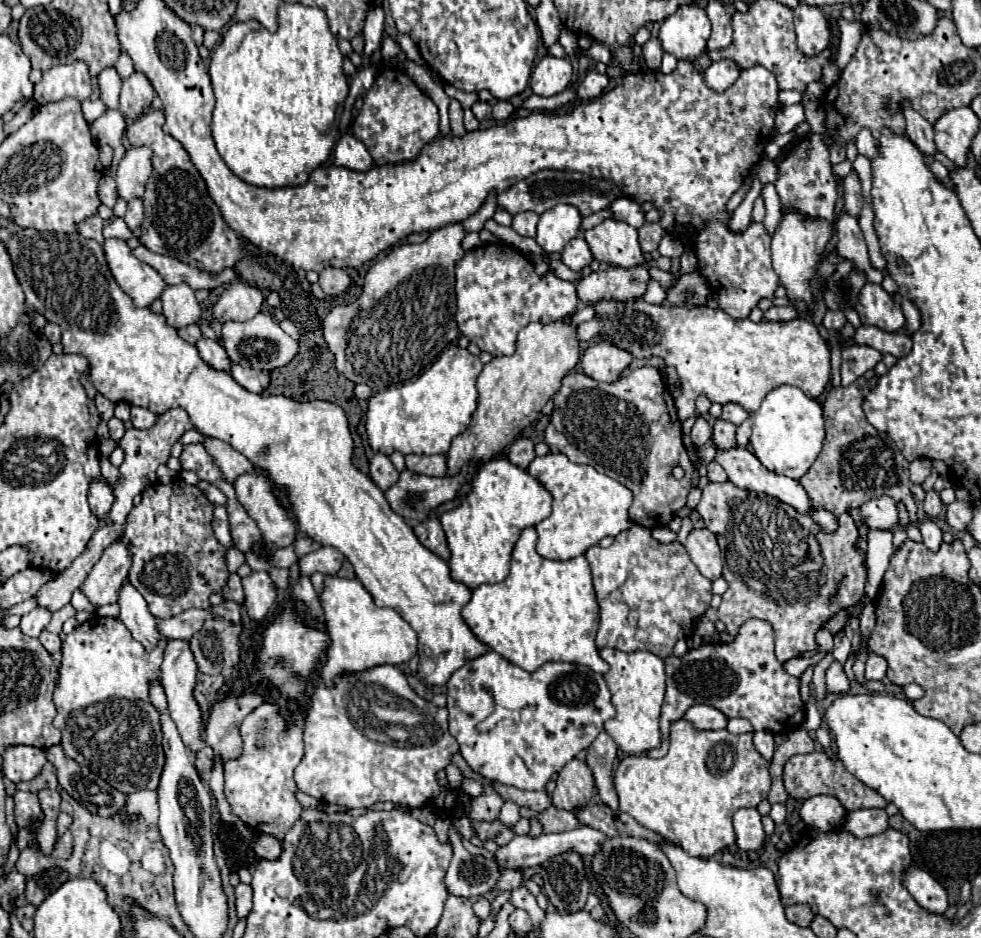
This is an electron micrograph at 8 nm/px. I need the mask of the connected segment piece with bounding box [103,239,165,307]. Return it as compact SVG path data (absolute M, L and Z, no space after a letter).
M105 239L103 251L117 285L137 307L149 307L157 297L161 297L165 281L153 267L139 261L123 239Z

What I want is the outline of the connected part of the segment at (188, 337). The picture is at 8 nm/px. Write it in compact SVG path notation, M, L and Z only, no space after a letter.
M195 323L195 325L187 325L187 327L183 327L183 329L177 329L177 333L179 333L179 337L185 339L187 343L195 343L195 341L201 337L201 331L199 331L199 325L197 325L197 323Z

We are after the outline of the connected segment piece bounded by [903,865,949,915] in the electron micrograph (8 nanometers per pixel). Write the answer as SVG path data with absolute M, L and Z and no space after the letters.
M909 865L903 871L903 885L907 887L907 891L911 893L915 903L919 907L927 909L929 913L943 915L945 909L949 907L947 891L927 871L923 871L915 865Z

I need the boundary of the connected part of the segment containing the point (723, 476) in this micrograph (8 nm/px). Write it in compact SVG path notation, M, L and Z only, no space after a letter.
M711 461L711 463L707 465L707 477L709 477L709 481L715 481L715 483L727 481L727 473L725 473L723 467L717 465L715 461Z

